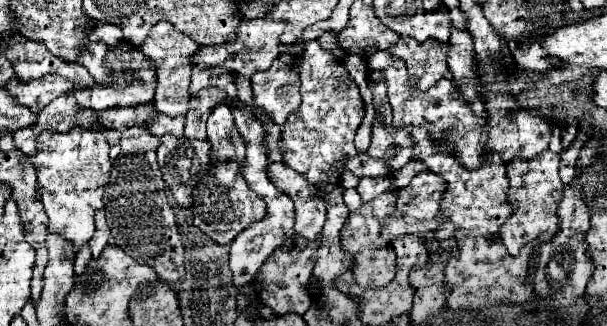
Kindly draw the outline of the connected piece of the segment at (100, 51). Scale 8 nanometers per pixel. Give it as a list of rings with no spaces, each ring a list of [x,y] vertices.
[[[89,42],[87,50],[83,50],[83,54],[79,56],[79,64],[83,64],[97,82],[103,82],[107,76],[105,70],[105,58],[107,58],[107,50],[109,46],[103,42]]]

